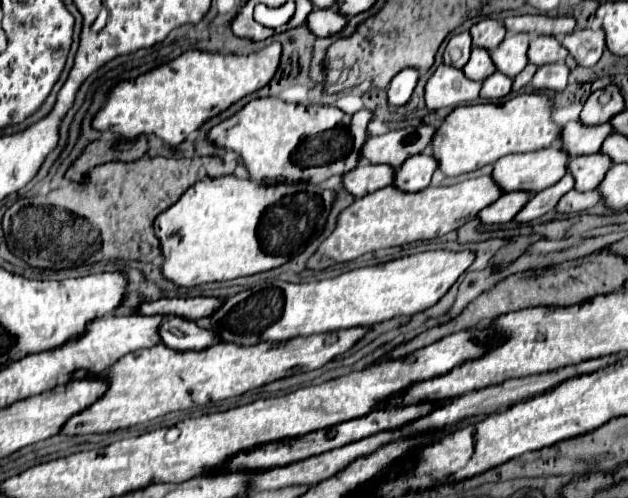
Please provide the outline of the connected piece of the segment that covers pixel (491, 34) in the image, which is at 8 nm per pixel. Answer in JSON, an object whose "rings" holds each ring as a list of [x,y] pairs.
{"rings":[[[481,19],[471,27],[473,45],[483,47],[487,51],[493,51],[505,39],[505,33],[505,25],[497,19]]]}

